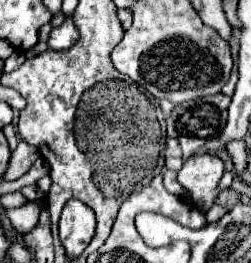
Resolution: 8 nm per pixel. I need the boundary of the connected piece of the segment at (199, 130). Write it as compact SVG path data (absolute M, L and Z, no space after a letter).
M219 93L175 105L173 113L167 117L167 135L179 141L183 159L201 153L205 141L223 131L229 103L231 97Z

